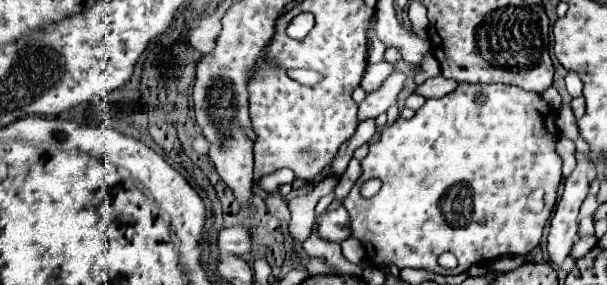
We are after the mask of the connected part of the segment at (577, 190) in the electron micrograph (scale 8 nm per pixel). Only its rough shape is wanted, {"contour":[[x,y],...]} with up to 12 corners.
{"contour":[[591,160],[577,166],[553,210],[547,254],[555,266],[577,238],[577,216],[591,184]]}

